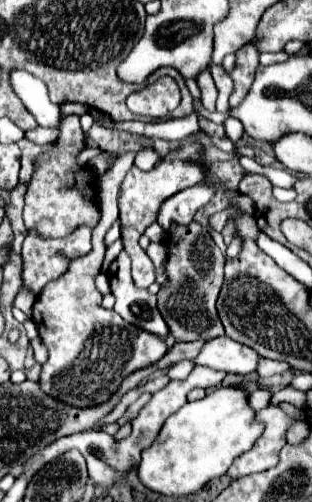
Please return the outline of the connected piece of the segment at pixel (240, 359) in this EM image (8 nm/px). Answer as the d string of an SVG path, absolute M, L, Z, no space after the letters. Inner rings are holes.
M219 336L209 340L193 362L231 374L251 374L257 372L259 360L261 356L253 352L253 348L237 344L235 340L229 340L229 336Z

